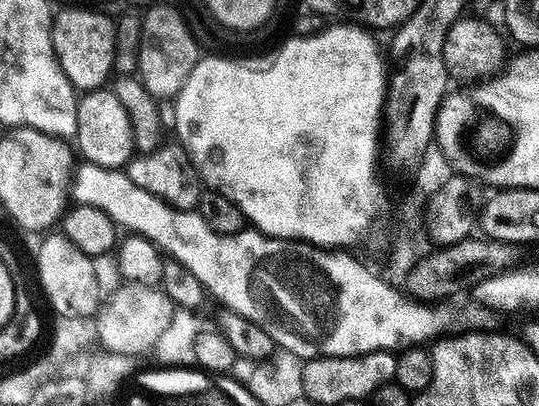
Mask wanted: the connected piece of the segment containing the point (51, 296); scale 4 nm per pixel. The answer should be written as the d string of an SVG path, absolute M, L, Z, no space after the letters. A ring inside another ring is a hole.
M61 233L47 234L37 247L38 283L50 302L50 307L66 321L86 321L97 316L104 303L102 283L98 280L98 271L94 268L95 260L91 256L80 253L72 241Z

